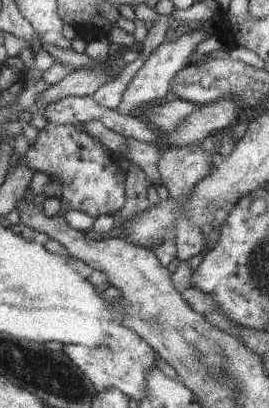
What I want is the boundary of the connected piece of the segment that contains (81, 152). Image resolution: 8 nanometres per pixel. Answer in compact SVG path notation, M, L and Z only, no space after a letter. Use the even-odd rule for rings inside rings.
M46 123L37 132L33 143L29 144L27 151L21 158L30 170L42 172L57 186L54 193L64 198L68 204L68 210L79 210L90 218L96 218L100 214L112 216L116 210L120 210L126 200L124 195L124 182L126 177L116 169L116 156L106 157L106 147L86 133L86 129L76 130L76 124L52 125Z

